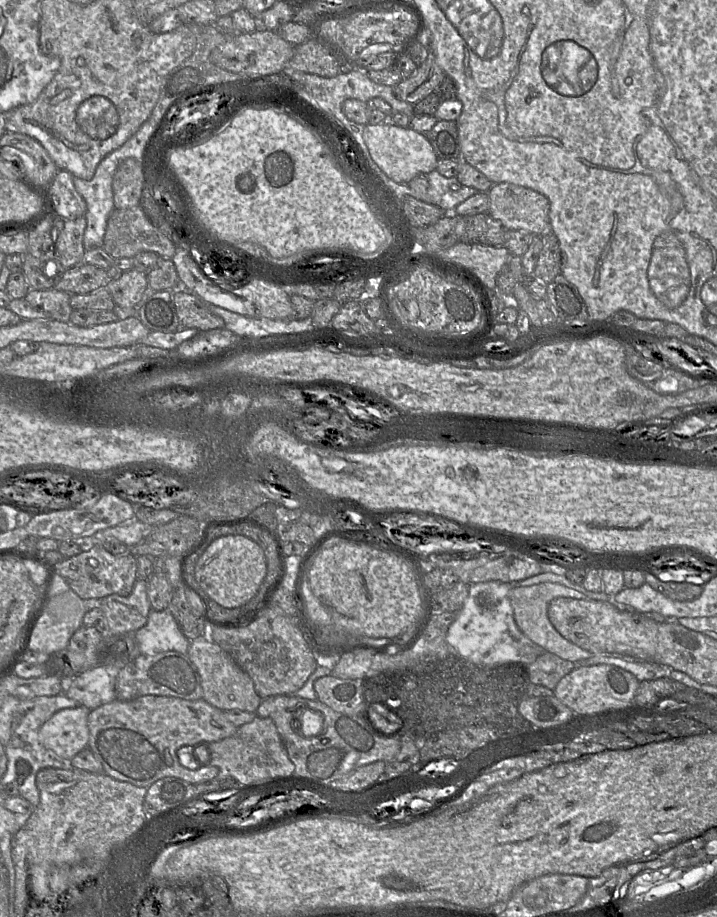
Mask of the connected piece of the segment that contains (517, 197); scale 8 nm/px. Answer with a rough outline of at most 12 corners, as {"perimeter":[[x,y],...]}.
{"perimeter":[[503,182],[487,213],[506,230],[545,234],[550,204],[539,192]]}

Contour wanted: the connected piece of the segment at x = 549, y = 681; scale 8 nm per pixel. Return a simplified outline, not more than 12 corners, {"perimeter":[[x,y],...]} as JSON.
{"perimeter":[[545,651],[527,679],[554,690],[575,663]]}

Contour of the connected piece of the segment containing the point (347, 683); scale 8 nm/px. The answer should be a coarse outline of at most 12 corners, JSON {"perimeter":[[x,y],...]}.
{"perimeter":[[324,676],[316,699],[345,715],[365,715],[364,680]]}

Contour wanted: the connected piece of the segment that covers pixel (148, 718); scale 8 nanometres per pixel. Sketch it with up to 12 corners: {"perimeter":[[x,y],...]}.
{"perimeter":[[146,695],[91,710],[88,748],[110,777],[196,785],[218,768],[182,746],[238,728],[203,698]]}

